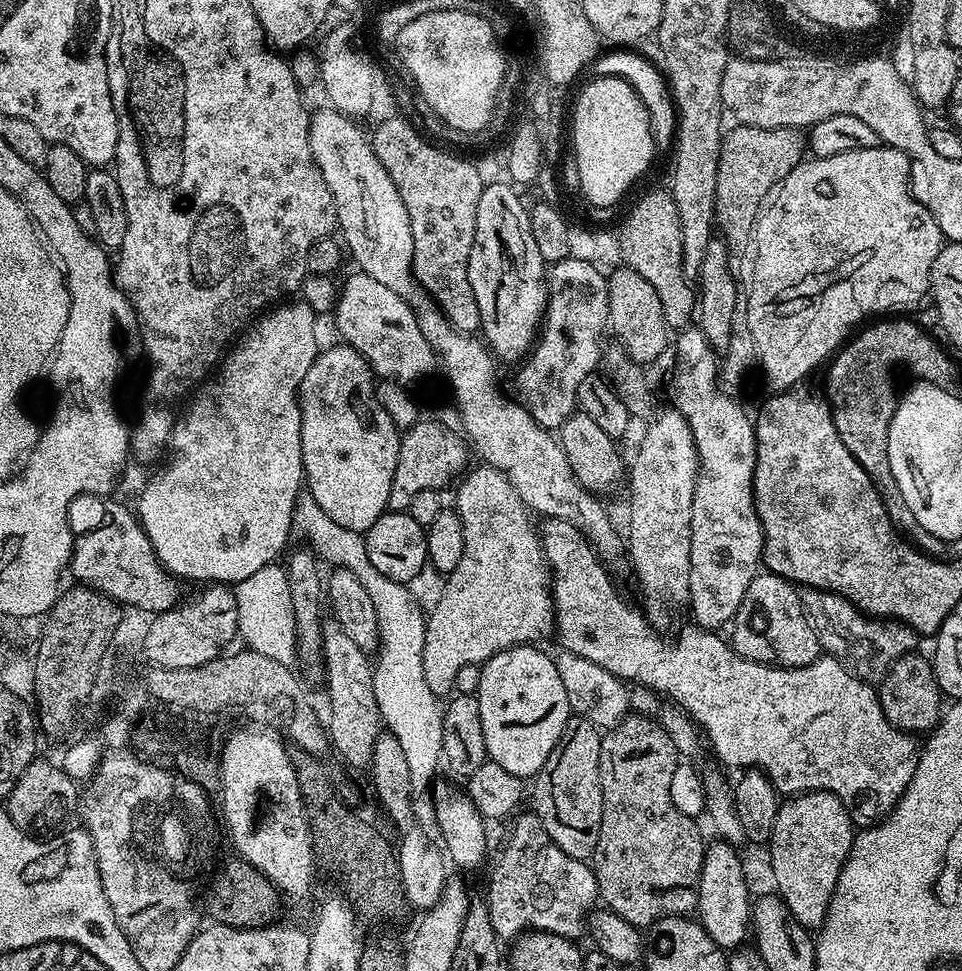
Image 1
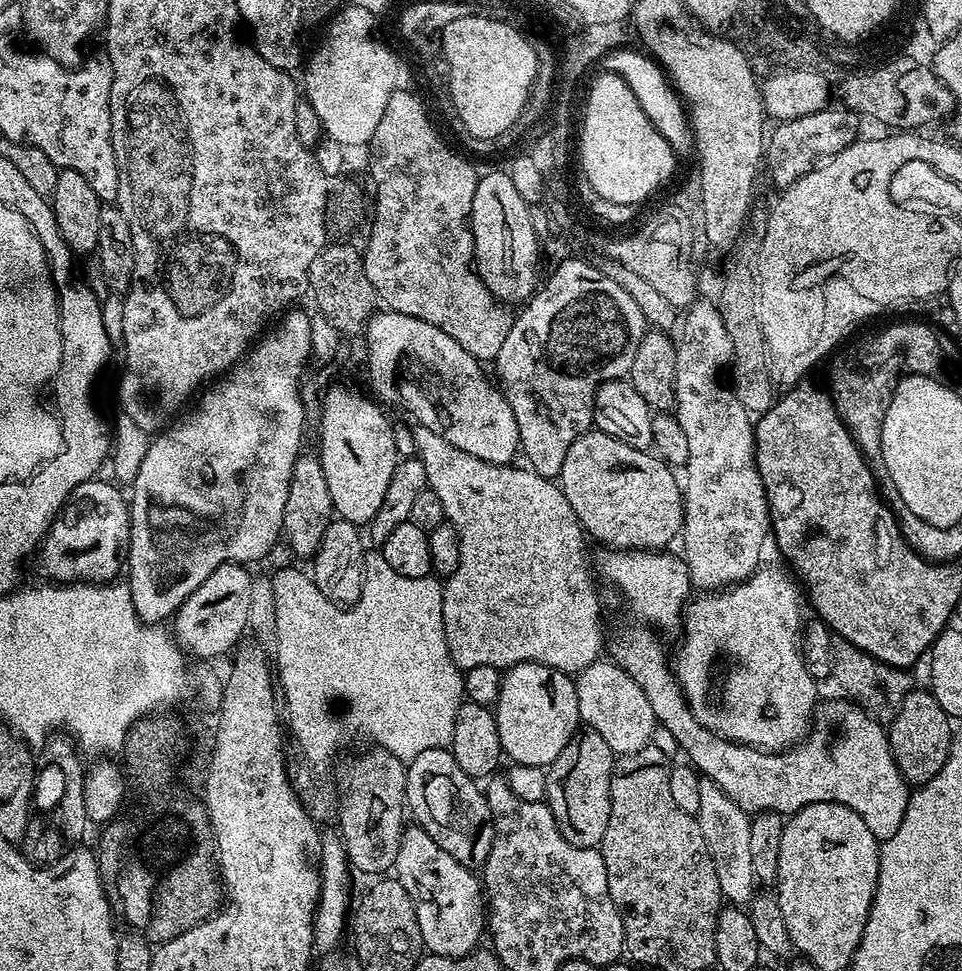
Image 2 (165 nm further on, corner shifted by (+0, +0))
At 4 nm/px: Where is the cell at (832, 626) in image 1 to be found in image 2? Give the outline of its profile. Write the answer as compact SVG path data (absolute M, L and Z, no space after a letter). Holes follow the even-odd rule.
M837 639L832 649L831 679L836 680L837 686L845 692L841 693L849 701L859 704L868 715L881 722L892 721L898 714L906 694L914 691L912 674L907 668L895 668L889 664L883 664L870 654L858 650L858 646L842 639Z

